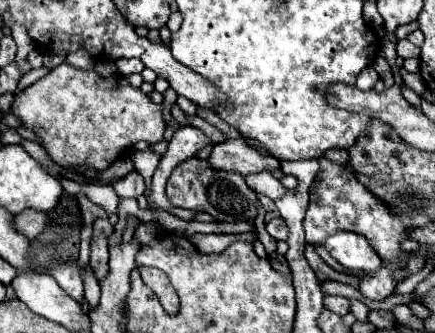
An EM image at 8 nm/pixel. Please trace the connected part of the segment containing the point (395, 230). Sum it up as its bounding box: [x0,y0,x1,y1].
[304,157,410,265]

